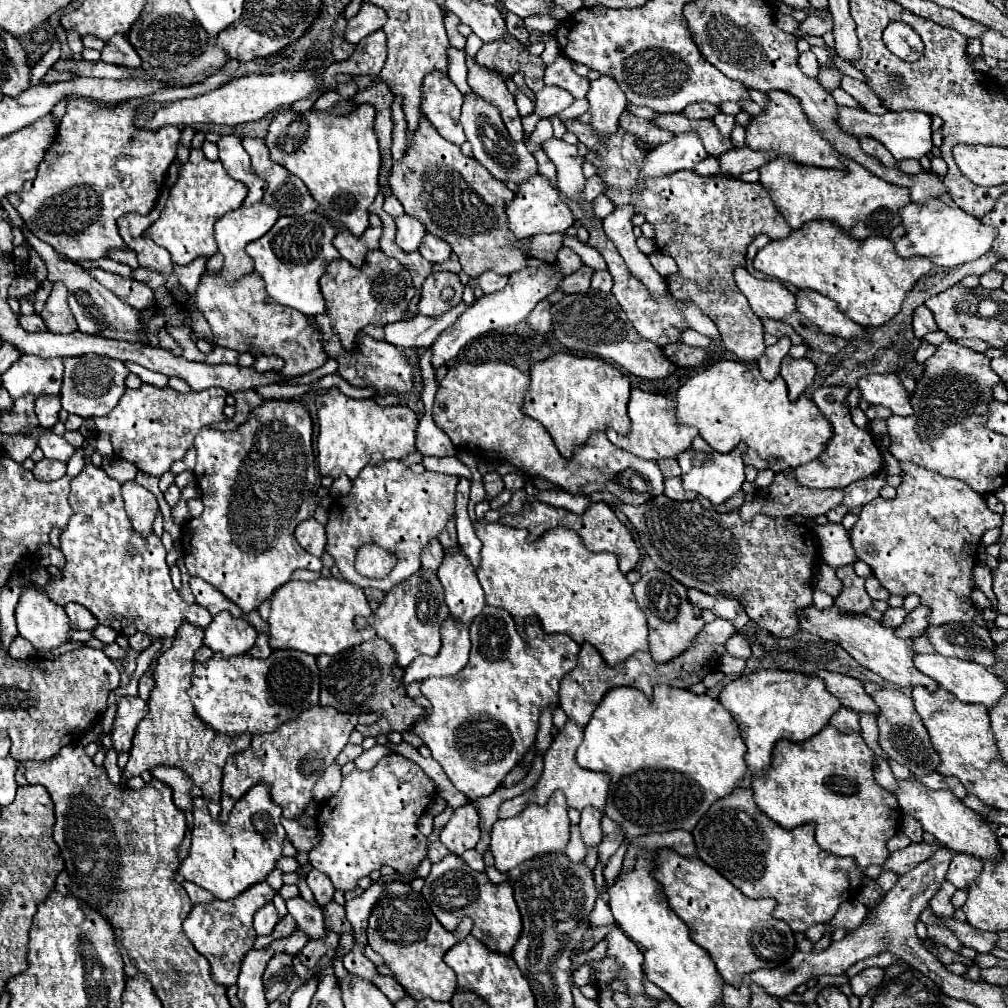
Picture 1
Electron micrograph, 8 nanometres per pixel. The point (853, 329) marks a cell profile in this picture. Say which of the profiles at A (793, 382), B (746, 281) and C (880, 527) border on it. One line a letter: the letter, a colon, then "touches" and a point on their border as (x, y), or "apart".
A: apart
B: touches (794, 302)
C: apart

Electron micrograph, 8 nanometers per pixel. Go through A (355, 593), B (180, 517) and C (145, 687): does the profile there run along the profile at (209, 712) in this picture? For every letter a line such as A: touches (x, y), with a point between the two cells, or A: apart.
A: touches (296, 650)
B: apart
C: apart

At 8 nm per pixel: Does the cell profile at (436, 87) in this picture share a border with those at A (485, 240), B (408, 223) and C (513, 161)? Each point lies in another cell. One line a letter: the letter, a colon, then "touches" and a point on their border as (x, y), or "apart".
A: touches (439, 132)
B: apart
C: touches (459, 118)

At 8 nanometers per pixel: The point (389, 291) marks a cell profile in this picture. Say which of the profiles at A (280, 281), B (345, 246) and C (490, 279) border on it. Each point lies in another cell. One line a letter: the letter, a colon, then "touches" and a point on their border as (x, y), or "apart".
A: touches (320, 289)
B: touches (363, 260)
C: apart

